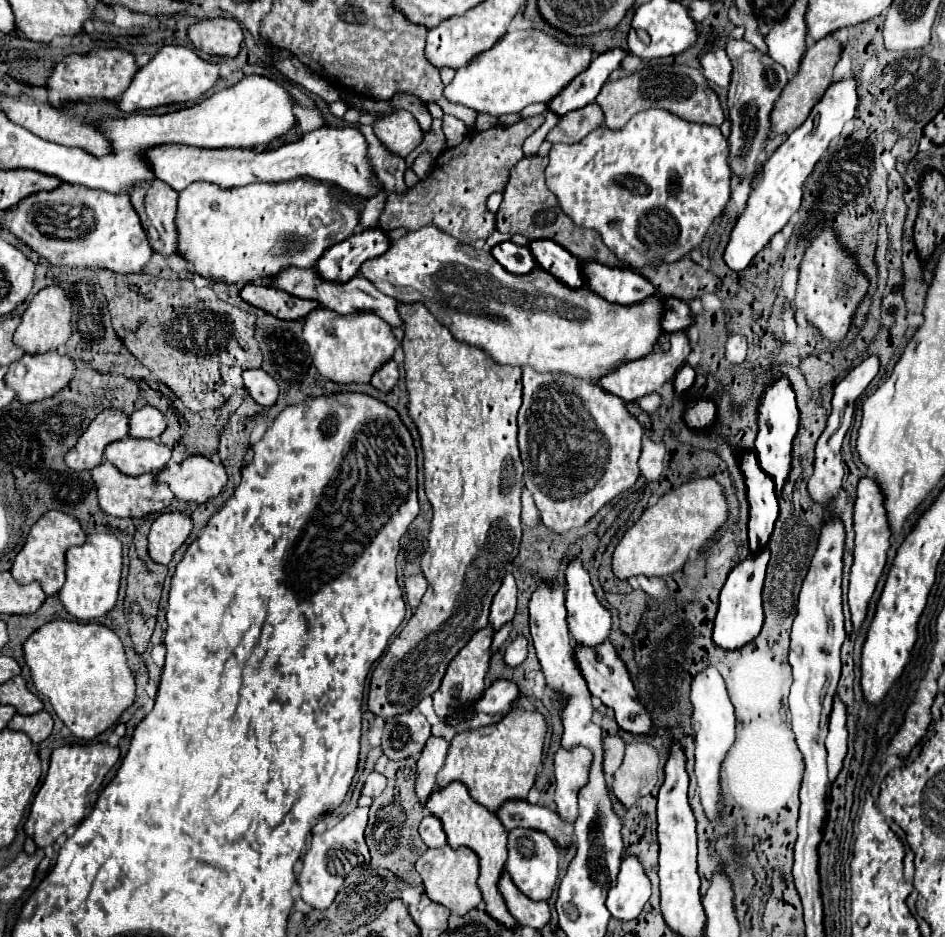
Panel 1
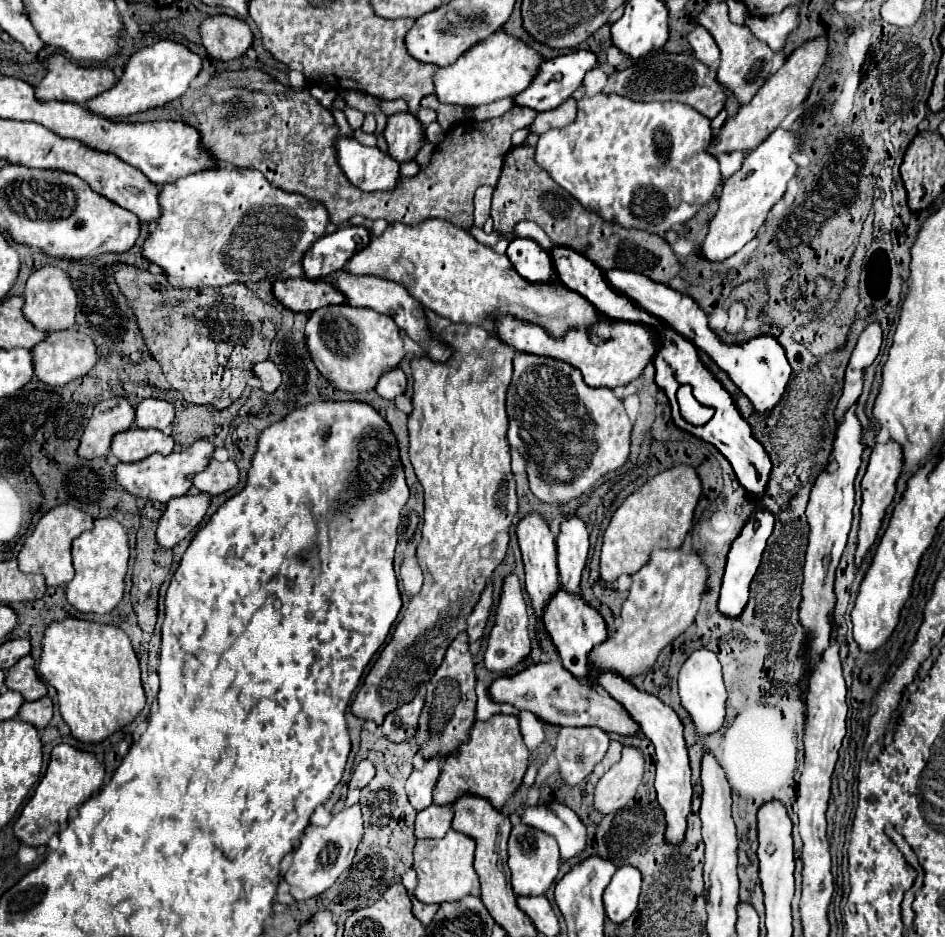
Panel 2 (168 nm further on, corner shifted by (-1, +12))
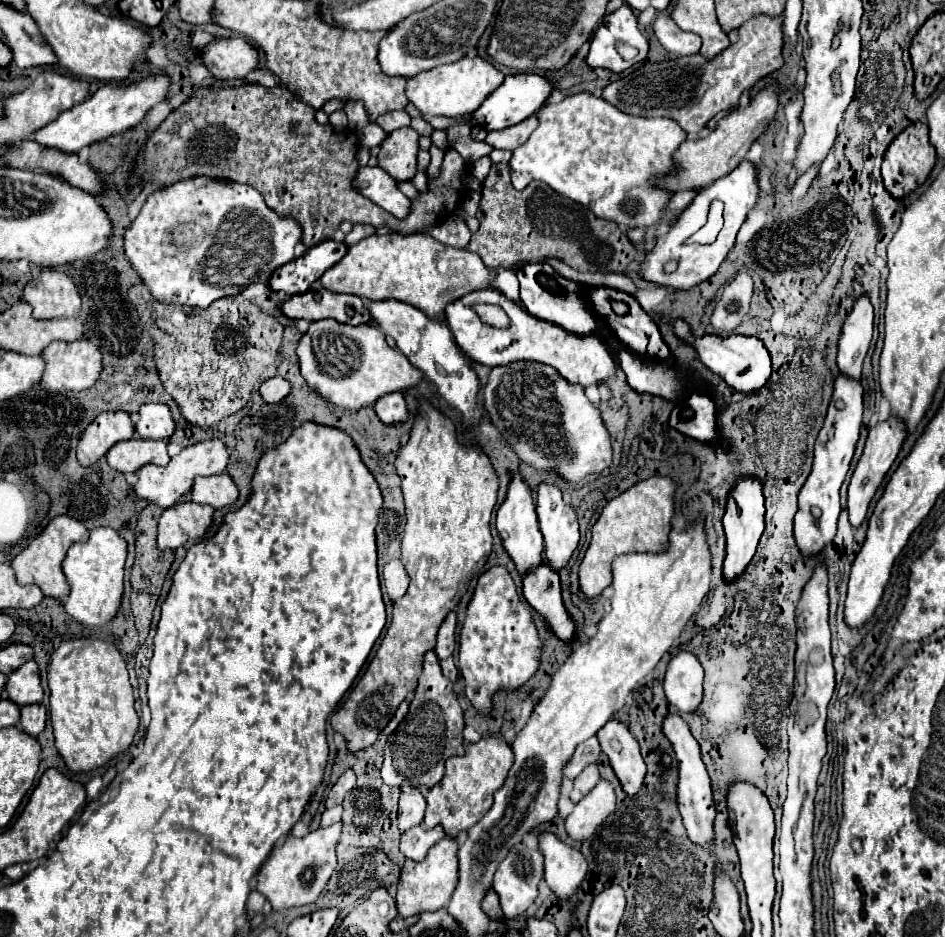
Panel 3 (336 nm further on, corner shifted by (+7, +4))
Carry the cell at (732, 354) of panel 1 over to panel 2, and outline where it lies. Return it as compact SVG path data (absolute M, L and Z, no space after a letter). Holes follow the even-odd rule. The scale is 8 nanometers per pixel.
M734 303L732 307L730 307L730 319L728 319L728 325L726 325L726 331L728 333L738 333L740 331L740 327L742 327L742 323L744 323L744 315L746 315L746 309L744 309L744 305L742 303Z

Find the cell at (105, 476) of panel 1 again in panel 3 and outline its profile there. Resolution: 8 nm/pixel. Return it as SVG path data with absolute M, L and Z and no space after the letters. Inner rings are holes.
M208 439L208 441L200 441L196 445L190 445L186 449L182 449L176 457L170 459L170 463L166 467L158 467L158 465L144 465L136 475L138 475L138 483L134 485L138 497L154 501L156 505L160 505L162 509L174 505L184 493L188 493L192 489L194 477L196 475L220 475L224 473L228 465L228 449L224 445L224 441L220 439Z

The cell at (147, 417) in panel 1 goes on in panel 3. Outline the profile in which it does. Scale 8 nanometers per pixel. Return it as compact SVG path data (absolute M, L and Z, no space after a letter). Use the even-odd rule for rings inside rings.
M146 403L140 407L138 413L140 419L136 423L136 433L144 439L168 439L176 429L168 405Z

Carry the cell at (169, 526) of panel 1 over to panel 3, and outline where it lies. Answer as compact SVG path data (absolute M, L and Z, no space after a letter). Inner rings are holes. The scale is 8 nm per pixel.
M194 501L168 507L158 521L158 547L174 551L188 541L204 537L212 527L212 519L214 509Z

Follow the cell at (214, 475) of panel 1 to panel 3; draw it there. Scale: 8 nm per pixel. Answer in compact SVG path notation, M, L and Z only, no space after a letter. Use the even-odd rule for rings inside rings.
M212 475L212 477L196 477L192 487L192 501L200 505L212 505L214 509L222 509L234 505L238 499L238 489L230 475Z

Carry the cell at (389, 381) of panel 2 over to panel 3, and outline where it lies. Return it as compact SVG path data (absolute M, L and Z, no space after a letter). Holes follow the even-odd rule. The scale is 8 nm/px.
M388 393L380 397L374 405L374 411L384 425L398 425L406 423L408 419L408 407L402 393Z

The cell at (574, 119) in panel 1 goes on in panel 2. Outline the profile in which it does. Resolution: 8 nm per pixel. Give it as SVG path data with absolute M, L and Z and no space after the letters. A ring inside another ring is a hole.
M568 99L558 109L538 113L538 117L532 123L532 133L540 135L546 133L548 129L562 129L564 125L570 125L572 121L576 121L576 113L578 113L576 105L578 105L576 99Z

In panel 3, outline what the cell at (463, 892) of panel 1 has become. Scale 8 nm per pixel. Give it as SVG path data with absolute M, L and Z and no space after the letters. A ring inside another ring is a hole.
M452 837L440 839L426 855L422 863L406 861L400 869L400 881L398 881L398 893L396 893L396 907L400 917L418 915L422 911L434 911L448 905L456 881L458 881L458 841Z

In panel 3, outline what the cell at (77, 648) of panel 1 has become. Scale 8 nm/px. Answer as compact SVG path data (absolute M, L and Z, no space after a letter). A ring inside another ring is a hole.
M100 639L64 641L52 653L48 687L56 749L72 773L98 769L130 747L138 731L138 715L126 663L112 643Z

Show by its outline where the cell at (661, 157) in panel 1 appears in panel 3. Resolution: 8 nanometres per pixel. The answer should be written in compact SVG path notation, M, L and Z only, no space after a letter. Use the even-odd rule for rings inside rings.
M590 93L568 95L558 105L544 105L544 109L536 113L536 117L538 127L532 131L530 139L524 145L512 151L512 157L508 161L512 173L512 187L516 191L524 189L530 181L544 181L556 193L580 205L586 205L594 211L596 217L610 219L620 227L648 227L662 217L670 193L652 187L650 179L656 175L664 177L664 173L672 169L672 153L686 139L686 133L680 129L680 125L676 125L676 121L670 121L666 117L644 119L624 115L608 101Z

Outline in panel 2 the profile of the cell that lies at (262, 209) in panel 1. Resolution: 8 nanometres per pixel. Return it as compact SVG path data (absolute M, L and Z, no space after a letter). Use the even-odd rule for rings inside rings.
M222 165L220 169L200 171L180 177L160 191L162 217L144 243L142 255L164 269L168 281L174 287L220 287L230 283L252 283L264 277L274 277L286 271L290 265L302 261L304 273L310 279L324 279L334 271L340 271L354 253L370 243L370 229L366 227L342 227L332 235L324 235L330 223L324 203L302 197L300 193L288 193L268 183L268 179L254 169L242 169Z

